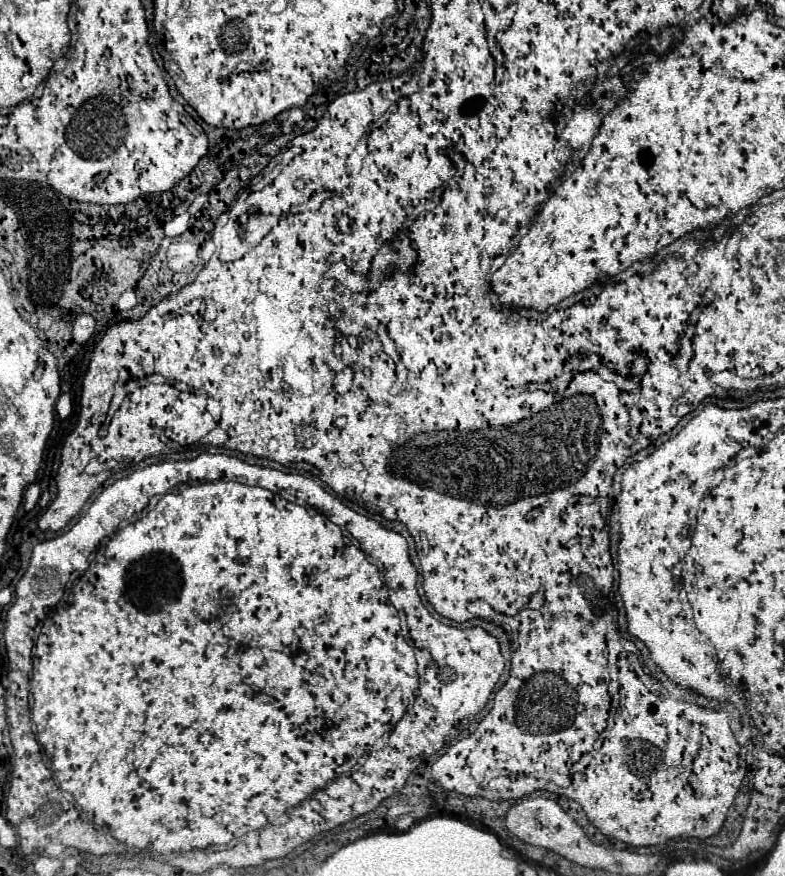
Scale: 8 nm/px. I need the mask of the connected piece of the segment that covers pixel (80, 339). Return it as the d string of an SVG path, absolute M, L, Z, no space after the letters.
M79 315L73 322L73 340L81 345L87 342L93 335L95 329L95 319L91 315Z

